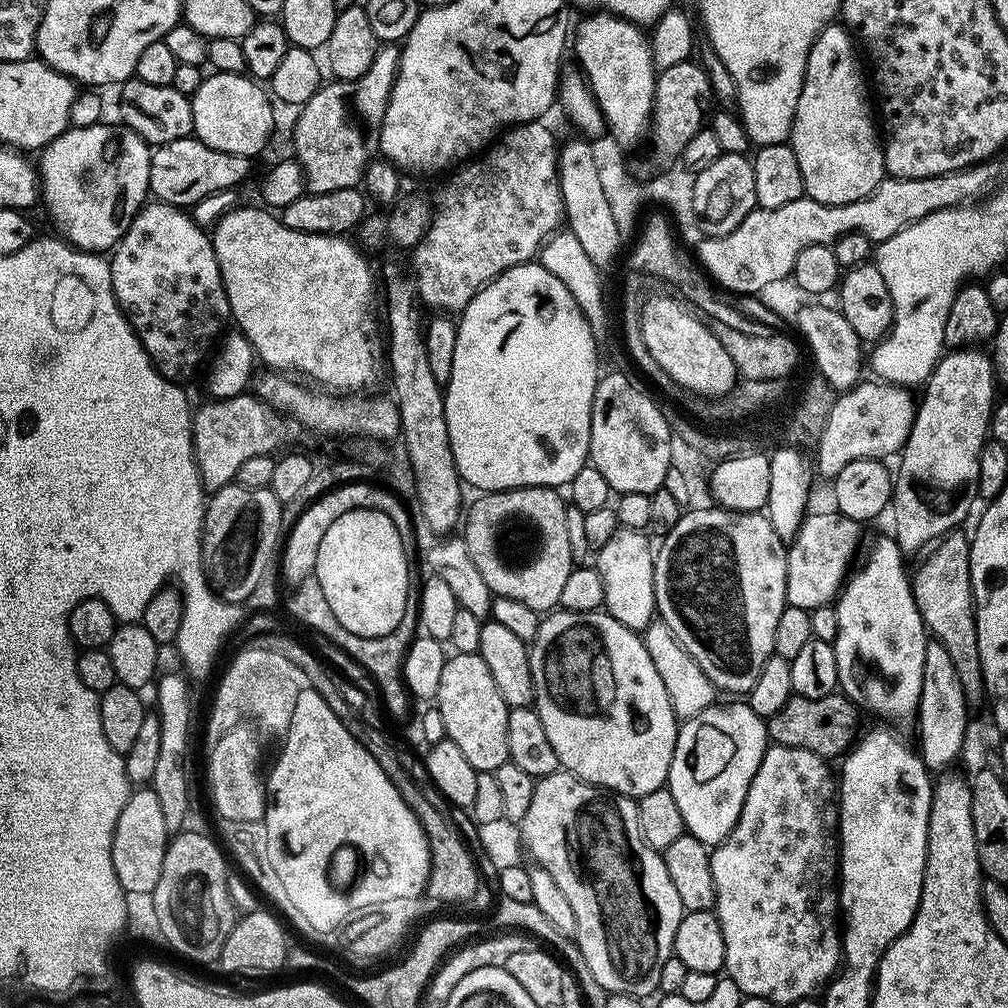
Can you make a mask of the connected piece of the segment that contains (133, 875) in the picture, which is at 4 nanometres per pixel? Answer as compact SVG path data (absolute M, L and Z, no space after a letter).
M151 788L135 789L123 807L112 836L112 861L115 876L127 895L151 895L161 877L162 858L165 856L170 834L165 828L158 796Z

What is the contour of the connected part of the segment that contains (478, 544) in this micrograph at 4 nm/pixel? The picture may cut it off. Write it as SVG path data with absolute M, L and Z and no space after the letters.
M507 488L504 492L477 495L472 509L469 512L467 509L462 520L462 537L493 597L505 596L522 602L541 614L559 605L566 578L570 578L574 567L570 538L566 534L566 500L560 494L554 488Z

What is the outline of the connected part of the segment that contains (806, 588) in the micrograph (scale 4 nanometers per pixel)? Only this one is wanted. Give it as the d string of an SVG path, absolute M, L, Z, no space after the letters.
M810 512L804 517L798 534L787 547L787 605L812 611L833 603L851 569L860 540L861 525L840 513Z

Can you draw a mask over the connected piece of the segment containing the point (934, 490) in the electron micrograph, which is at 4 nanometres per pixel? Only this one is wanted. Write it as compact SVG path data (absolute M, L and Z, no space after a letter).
M976 346L945 351L923 385L924 397L921 395L916 405L910 438L898 456L900 473L895 473L890 501L890 516L892 512L892 524L896 527L894 539L905 554L916 552L919 548L927 549L940 537L959 529L972 508L972 499L977 499L978 458L982 454L982 446L989 439L992 409L998 400L998 377L991 355L987 351L980 351L984 350Z

